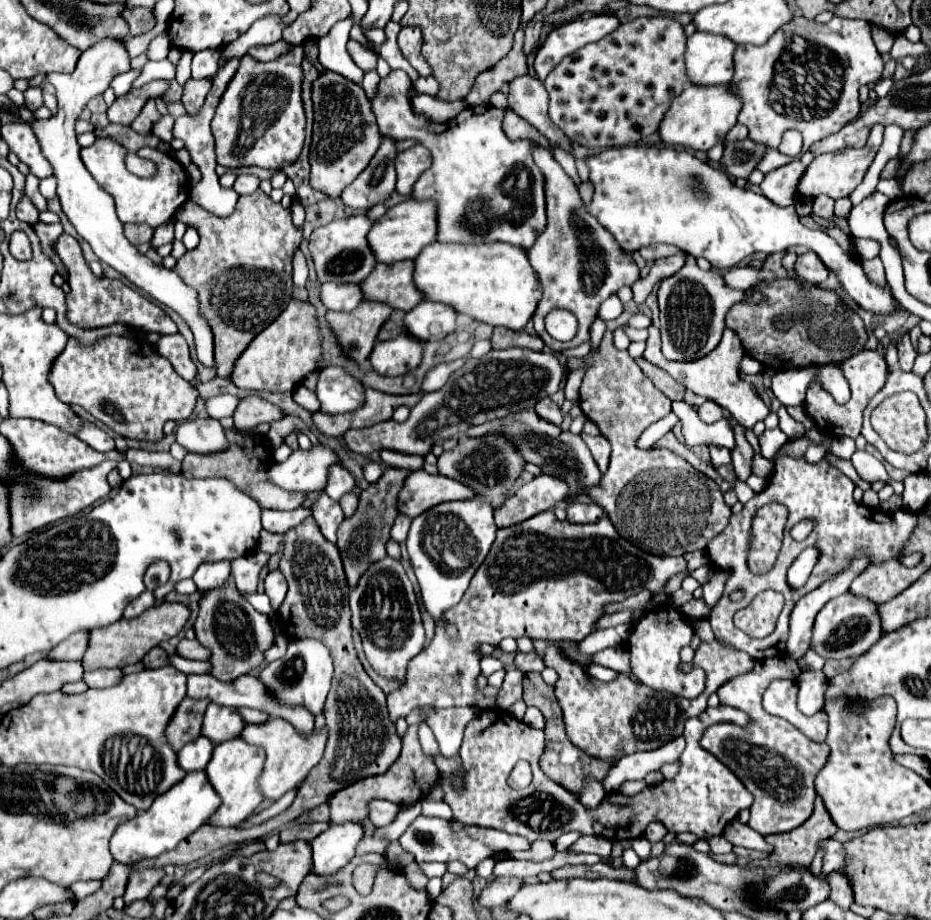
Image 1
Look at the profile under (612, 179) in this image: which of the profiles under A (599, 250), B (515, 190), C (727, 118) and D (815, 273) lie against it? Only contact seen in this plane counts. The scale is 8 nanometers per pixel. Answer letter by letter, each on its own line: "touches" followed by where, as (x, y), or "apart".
A: touches (607, 230)
B: apart
C: touches (680, 147)
D: touches (819, 259)

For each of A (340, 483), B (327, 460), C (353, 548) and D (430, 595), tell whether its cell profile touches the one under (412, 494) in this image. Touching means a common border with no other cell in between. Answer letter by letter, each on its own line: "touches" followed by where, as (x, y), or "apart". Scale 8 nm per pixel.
A: apart
B: apart
C: touches (398, 493)
D: touches (442, 502)

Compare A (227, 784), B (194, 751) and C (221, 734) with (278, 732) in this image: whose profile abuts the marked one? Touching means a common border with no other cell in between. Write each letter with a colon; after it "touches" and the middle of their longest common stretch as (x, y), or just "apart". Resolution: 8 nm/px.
A: touches (261, 764)
B: apart
C: touches (241, 730)

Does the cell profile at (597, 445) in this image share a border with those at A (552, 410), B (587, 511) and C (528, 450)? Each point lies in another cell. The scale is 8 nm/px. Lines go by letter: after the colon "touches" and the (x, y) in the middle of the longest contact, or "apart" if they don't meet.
A: apart
B: apart
C: touches (591, 454)

